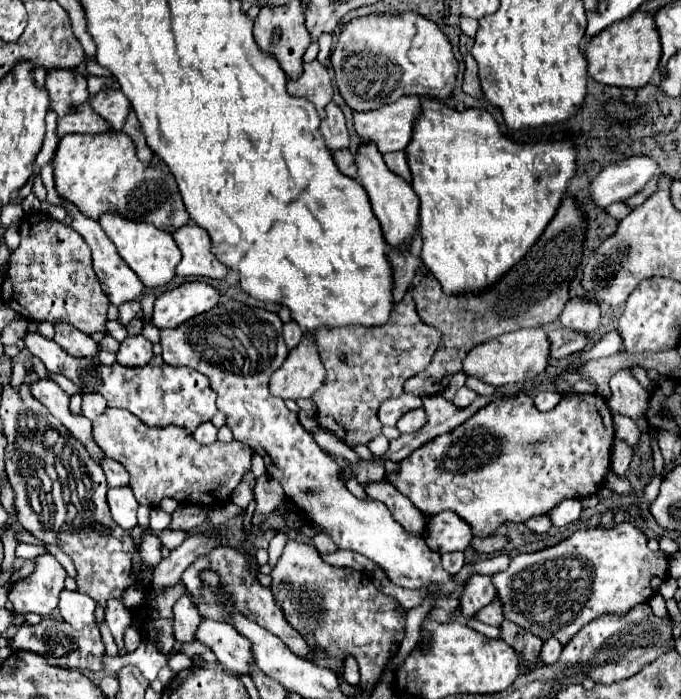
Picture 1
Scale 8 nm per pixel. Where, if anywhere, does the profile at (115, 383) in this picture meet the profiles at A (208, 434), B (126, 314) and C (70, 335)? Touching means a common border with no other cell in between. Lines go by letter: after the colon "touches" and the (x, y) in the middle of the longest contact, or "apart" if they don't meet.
A: touches (200, 424)
B: apart
C: touches (67, 351)

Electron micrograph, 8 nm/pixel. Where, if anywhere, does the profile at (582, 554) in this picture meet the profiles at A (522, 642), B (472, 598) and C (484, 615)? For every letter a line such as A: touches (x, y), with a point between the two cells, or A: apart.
A: touches (524, 629)
B: touches (494, 584)
C: touches (503, 605)

